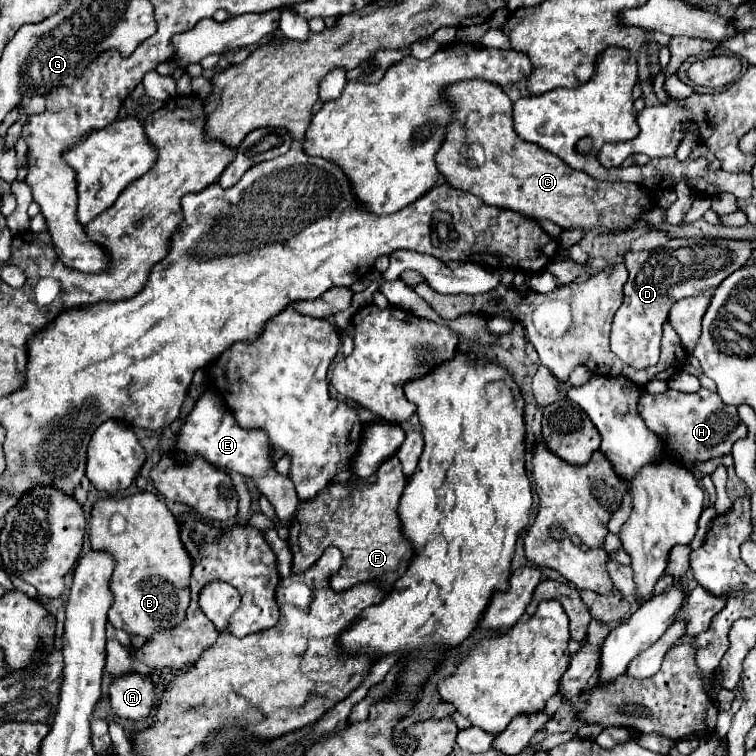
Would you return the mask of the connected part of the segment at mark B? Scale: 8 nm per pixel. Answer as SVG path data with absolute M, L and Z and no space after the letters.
M136 493L124 499L100 499L92 509L90 543L92 549L104 549L116 559L110 581L114 605L108 611L108 621L116 629L152 639L156 633L170 631L184 621L192 559L180 541L176 517L158 495Z

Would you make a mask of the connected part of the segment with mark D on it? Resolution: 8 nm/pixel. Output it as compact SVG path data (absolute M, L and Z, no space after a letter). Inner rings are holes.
M678 237L670 239L666 245L652 249L652 251L626 251L624 253L624 263L628 267L628 281L624 285L624 303L616 311L614 323L612 323L612 351L630 367L634 369L648 369L658 363L660 355L660 337L662 337L662 323L668 317L670 307L684 299L684 297L694 297L704 291L714 291L730 273L740 269L740 265L746 265L750 257L752 245L748 241L730 241L730 239L706 239L706 237Z

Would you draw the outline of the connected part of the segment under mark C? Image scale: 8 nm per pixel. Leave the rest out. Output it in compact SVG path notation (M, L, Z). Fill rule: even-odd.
M460 81L454 83L452 87L446 89L446 97L454 103L454 123L450 123L446 131L446 141L436 153L436 163L438 171L446 177L446 181L462 191L470 191L472 195L480 197L486 205L500 207L500 209L512 209L518 211L530 219L548 219L562 229L602 229L604 233L616 233L616 231L628 231L632 229L634 223L638 223L644 213L652 211L656 207L656 197L652 191L636 185L636 183L608 183L608 181L598 181L584 171L574 171L572 167L564 165L556 155L550 151L532 145L514 131L512 123L512 101L508 95L502 91L502 87L488 83L488 81ZM472 143L478 143L484 151L484 161L482 165L472 165L468 163L470 159L466 157L466 151Z

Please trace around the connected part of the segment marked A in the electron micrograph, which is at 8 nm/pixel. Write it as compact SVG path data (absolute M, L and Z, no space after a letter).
M122 675L110 685L110 705L122 719L144 721L154 709L154 683L146 675Z

